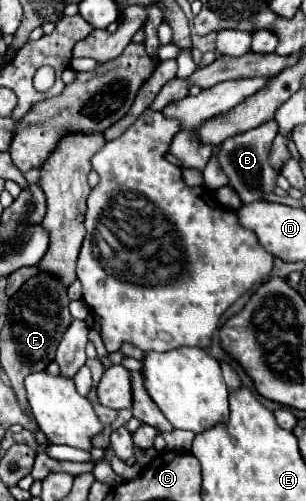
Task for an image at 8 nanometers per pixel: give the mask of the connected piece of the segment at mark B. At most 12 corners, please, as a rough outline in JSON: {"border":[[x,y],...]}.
{"border":[[278,124],[232,136],[216,154],[242,204],[272,194]]}

